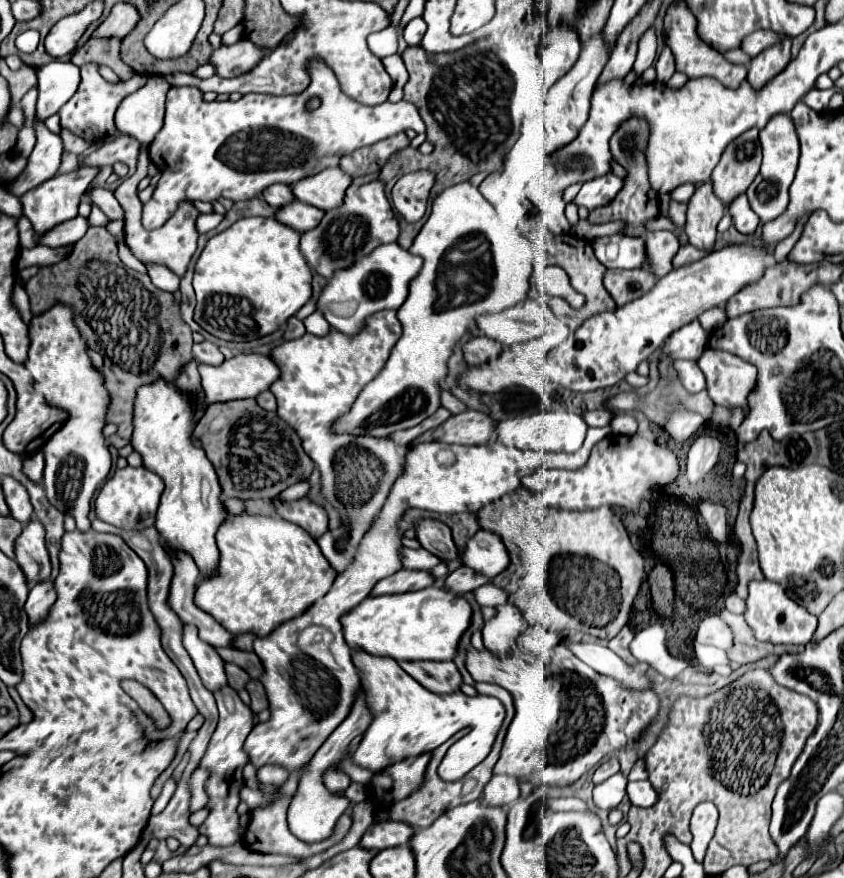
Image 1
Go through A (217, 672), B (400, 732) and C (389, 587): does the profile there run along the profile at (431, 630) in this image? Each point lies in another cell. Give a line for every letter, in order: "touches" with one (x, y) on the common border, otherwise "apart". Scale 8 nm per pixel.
A: apart
B: touches (377, 655)
C: touches (400, 592)

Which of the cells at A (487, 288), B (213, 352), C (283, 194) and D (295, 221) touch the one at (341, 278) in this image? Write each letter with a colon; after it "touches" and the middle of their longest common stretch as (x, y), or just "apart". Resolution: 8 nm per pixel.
A: touches (412, 278)
B: apart
C: apart
D: apart

